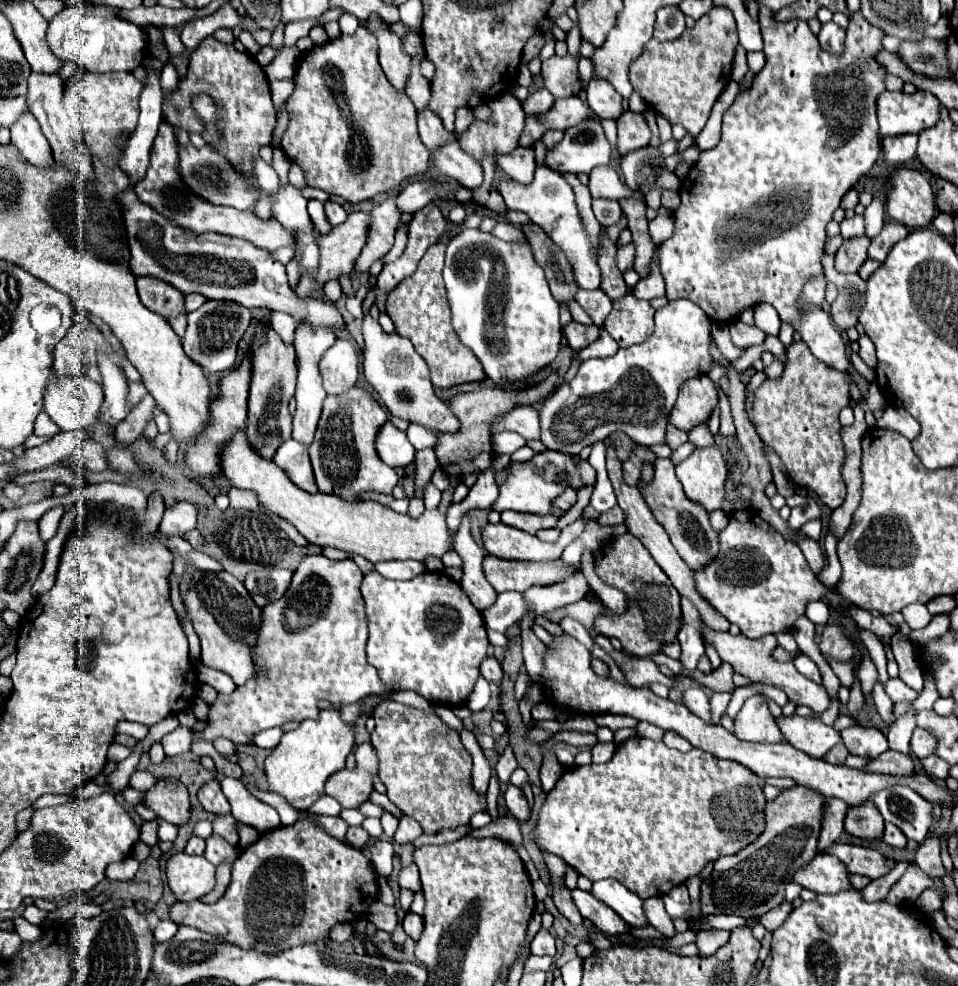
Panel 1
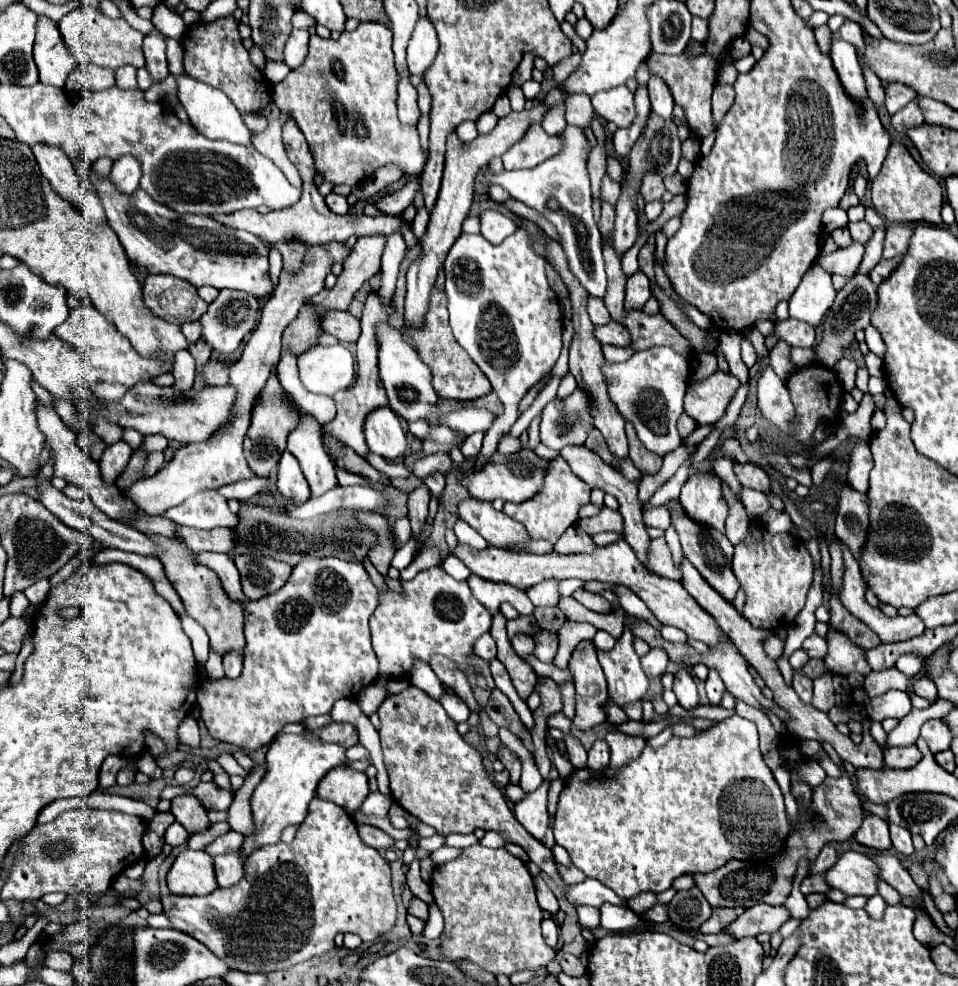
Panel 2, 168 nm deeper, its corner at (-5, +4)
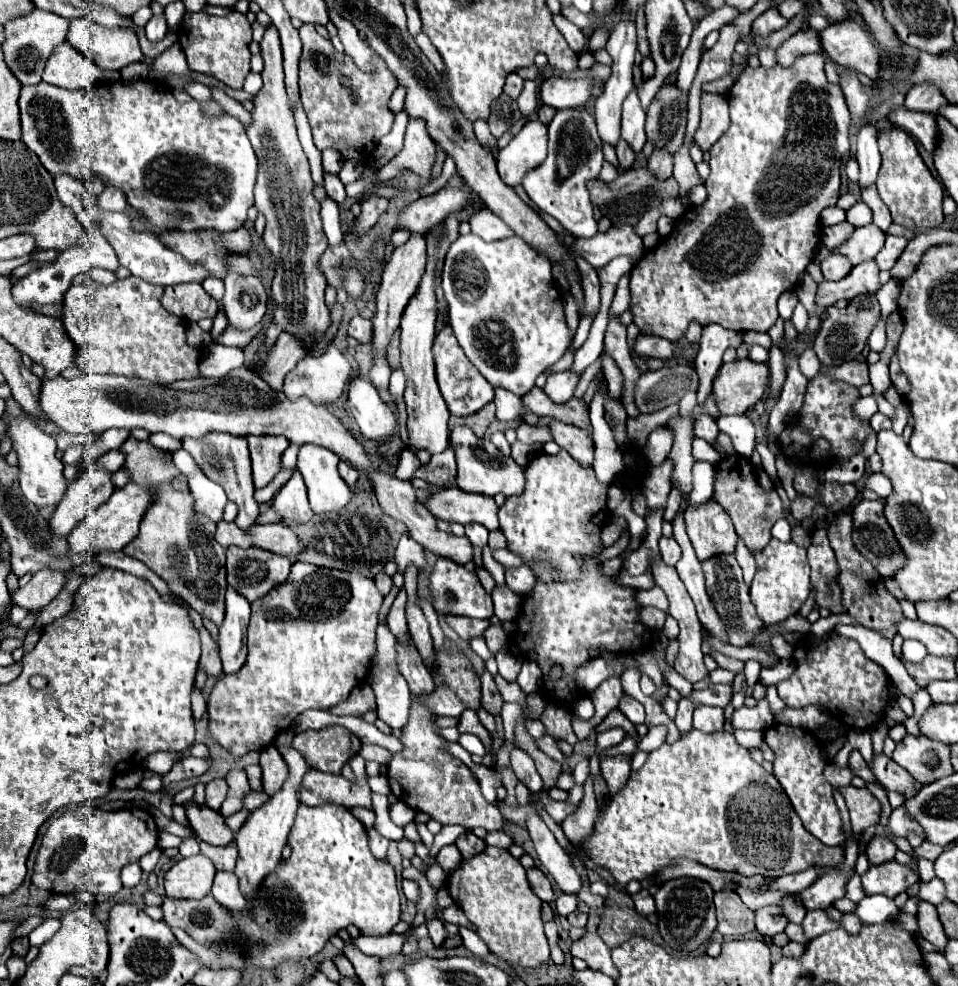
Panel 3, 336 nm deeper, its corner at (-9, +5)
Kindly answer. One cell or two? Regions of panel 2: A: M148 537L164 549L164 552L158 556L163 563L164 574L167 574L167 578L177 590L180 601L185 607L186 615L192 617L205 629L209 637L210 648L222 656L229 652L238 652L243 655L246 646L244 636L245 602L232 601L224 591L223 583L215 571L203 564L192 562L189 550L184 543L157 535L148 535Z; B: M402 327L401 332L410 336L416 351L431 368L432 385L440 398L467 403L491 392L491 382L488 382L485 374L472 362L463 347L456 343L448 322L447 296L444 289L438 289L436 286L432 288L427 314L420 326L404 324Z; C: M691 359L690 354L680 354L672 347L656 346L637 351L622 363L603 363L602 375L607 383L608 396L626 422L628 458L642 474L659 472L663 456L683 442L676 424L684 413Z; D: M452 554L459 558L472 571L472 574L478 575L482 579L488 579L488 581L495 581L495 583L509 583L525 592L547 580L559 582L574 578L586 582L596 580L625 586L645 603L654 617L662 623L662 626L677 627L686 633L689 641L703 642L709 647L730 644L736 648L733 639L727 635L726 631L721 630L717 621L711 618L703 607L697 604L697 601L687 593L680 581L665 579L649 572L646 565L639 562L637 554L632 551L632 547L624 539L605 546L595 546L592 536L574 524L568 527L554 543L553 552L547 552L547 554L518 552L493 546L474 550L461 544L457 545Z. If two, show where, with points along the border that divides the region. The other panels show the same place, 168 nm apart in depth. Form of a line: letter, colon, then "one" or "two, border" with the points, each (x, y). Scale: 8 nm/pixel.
A: one
B: one
C: two, border (626, 424), (629, 423), (632, 426), (641, 443), (649, 450), (662, 456)
D: two, border (595, 546), (590, 552), (561, 553), (556, 552), (554, 549)

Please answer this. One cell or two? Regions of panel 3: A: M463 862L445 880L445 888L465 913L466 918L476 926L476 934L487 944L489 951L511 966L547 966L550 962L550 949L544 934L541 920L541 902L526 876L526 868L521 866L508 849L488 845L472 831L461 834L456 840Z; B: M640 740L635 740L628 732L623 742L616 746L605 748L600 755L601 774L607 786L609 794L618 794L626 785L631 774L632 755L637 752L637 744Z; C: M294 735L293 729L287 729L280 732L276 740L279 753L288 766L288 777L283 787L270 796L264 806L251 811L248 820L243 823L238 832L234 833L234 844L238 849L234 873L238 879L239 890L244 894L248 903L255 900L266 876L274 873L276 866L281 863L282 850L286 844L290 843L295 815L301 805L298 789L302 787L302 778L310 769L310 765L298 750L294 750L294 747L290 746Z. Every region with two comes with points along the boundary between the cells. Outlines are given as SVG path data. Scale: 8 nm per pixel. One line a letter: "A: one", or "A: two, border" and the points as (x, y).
A: two, border (488, 845), (470, 858), (463, 859)
B: two, border (601, 755), (628, 754), (630, 756)
C: one

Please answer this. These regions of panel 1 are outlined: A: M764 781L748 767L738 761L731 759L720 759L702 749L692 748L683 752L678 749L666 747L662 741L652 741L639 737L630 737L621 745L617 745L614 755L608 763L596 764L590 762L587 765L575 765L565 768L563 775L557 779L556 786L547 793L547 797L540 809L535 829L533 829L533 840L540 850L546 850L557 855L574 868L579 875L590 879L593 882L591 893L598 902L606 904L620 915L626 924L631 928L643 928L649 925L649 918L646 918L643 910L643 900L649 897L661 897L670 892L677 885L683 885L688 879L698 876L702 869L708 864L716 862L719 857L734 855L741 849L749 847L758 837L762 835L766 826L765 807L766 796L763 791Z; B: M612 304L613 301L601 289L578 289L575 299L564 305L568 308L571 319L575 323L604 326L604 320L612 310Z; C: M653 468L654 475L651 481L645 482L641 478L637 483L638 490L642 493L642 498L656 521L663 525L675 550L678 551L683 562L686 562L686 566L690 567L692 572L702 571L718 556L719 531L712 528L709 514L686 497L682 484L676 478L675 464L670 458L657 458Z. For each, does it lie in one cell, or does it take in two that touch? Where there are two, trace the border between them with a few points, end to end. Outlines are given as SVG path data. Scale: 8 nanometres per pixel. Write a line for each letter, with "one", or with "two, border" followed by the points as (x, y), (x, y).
A: two, border (593, 882), (604, 878), (614, 878), (639, 898), (643, 899)
B: two, border (575, 299), (590, 317), (593, 324)
C: one

